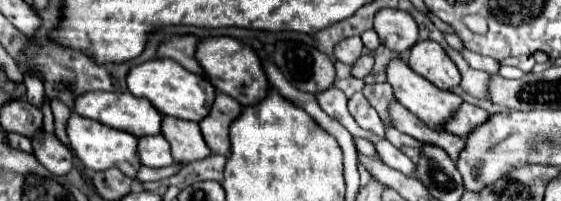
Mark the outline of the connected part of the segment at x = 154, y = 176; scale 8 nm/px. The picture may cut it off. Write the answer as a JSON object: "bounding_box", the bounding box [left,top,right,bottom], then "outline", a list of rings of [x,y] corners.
{"bounding_box":[138,164,186,182],"outline":[[[172,164],[172,166],[166,166],[166,168],[146,168],[142,166],[140,168],[140,174],[138,174],[138,180],[140,182],[150,182],[150,180],[166,180],[170,176],[174,176],[176,172],[180,172],[186,164]]]}

